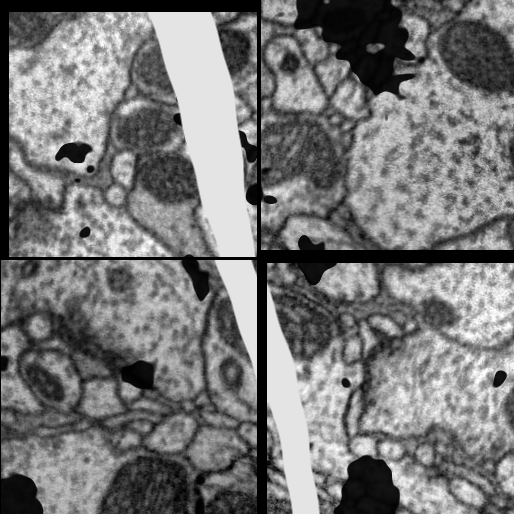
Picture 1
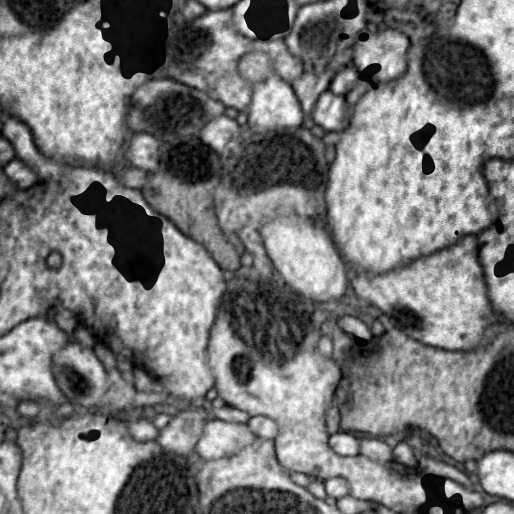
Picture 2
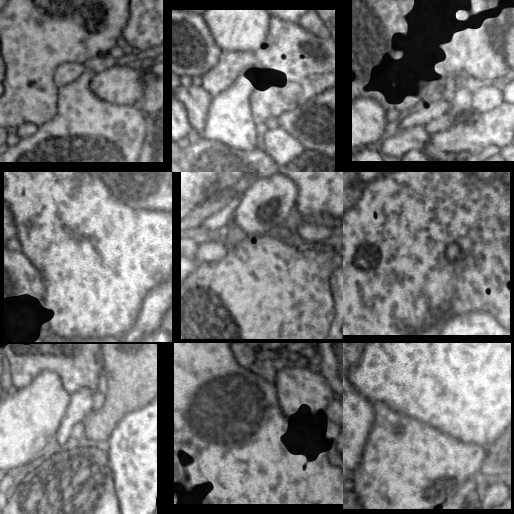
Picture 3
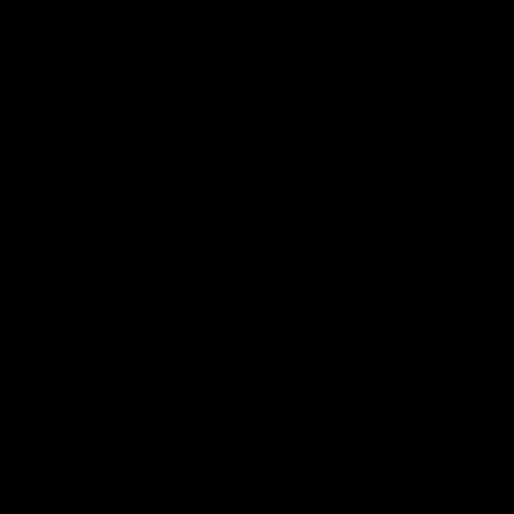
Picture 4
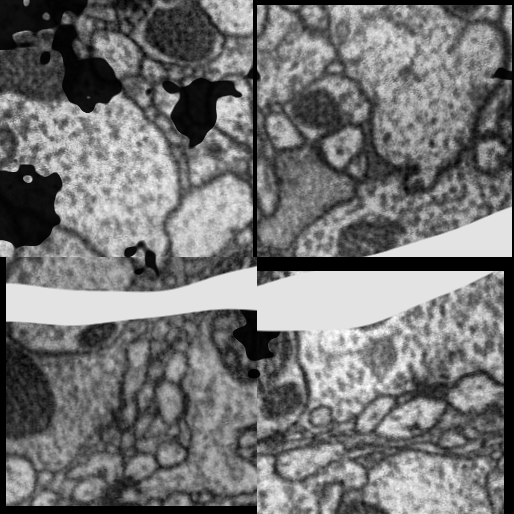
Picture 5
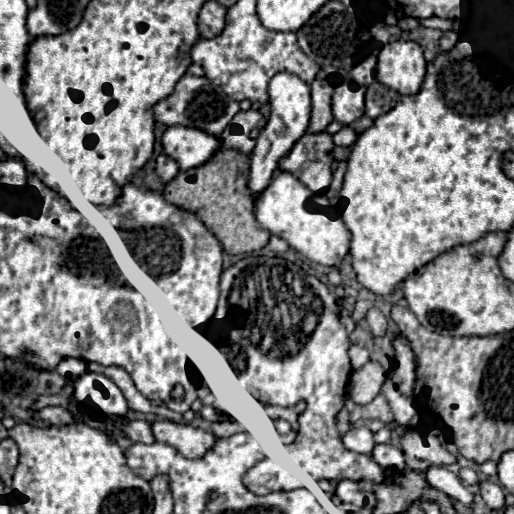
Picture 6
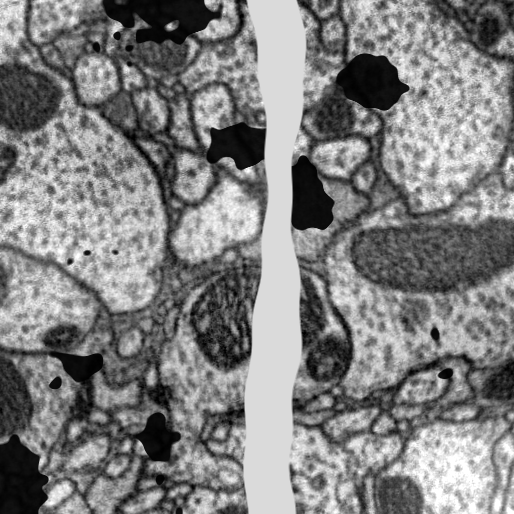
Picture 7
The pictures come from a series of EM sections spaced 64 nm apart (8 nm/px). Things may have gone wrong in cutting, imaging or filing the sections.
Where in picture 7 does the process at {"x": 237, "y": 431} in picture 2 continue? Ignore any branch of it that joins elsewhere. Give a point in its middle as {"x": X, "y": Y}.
{"x": 361, "y": 418}

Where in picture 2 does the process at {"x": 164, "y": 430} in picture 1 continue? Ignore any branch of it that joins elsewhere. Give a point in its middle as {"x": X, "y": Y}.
{"x": 180, "y": 437}

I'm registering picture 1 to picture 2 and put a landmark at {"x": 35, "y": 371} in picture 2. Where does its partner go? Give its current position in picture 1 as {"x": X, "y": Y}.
{"x": 11, "y": 380}

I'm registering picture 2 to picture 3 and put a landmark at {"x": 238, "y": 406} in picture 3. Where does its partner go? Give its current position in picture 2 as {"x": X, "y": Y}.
{"x": 448, "y": 74}

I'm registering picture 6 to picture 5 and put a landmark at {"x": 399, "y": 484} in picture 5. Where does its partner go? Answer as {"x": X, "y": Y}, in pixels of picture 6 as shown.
{"x": 99, "y": 462}

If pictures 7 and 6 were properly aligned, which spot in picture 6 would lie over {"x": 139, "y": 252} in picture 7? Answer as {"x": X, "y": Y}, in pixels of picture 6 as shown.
{"x": 371, "y": 238}

